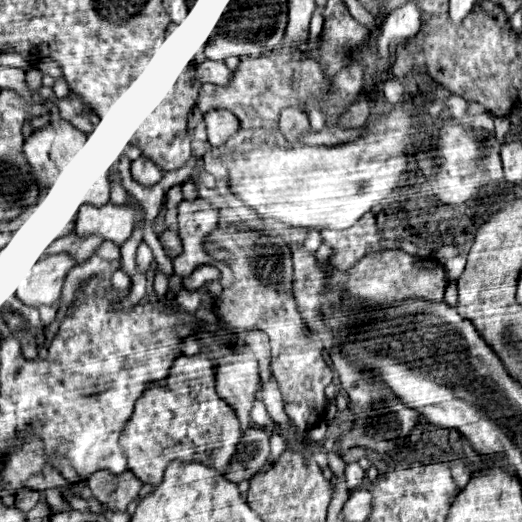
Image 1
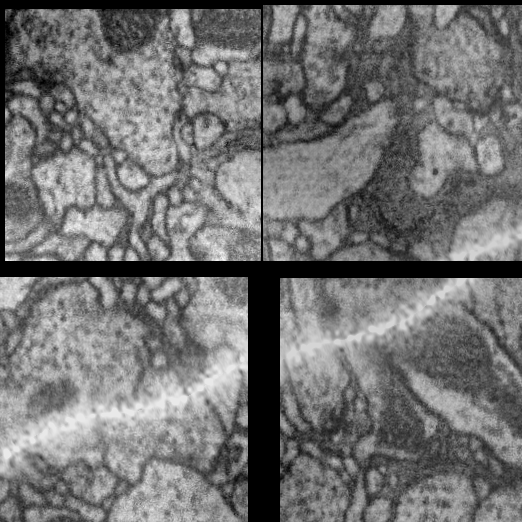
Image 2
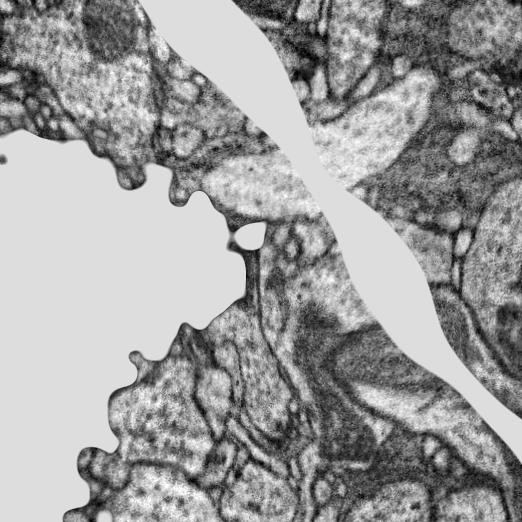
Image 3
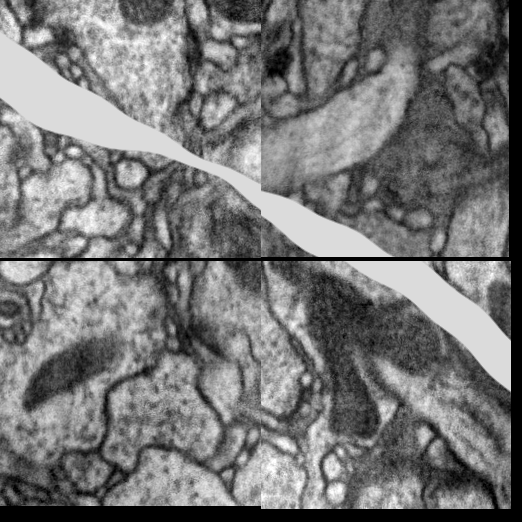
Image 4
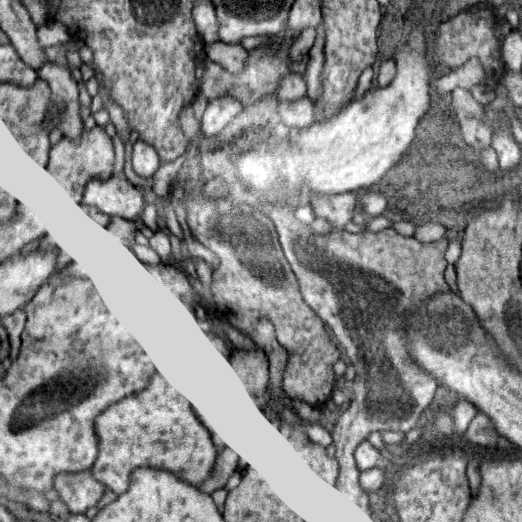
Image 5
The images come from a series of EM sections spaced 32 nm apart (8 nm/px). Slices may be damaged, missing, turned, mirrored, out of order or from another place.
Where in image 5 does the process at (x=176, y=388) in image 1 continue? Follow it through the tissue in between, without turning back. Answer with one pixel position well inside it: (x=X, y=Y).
(x=154, y=428)

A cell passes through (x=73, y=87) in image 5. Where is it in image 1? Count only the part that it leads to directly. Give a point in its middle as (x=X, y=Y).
(x=7, y=78)

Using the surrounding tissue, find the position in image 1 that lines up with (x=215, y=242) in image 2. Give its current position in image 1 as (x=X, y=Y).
(x=230, y=240)

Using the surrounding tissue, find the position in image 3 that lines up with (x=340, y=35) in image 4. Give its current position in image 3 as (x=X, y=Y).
(x=363, y=41)

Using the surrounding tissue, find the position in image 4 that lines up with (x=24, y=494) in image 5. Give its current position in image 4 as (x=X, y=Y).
(x=33, y=475)

